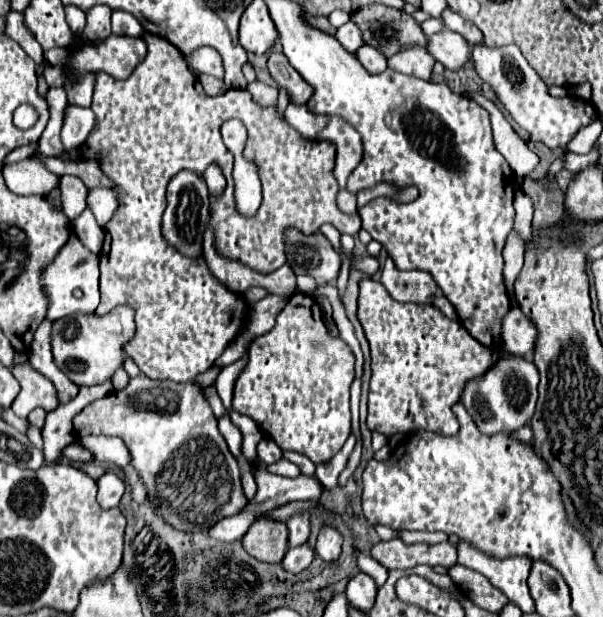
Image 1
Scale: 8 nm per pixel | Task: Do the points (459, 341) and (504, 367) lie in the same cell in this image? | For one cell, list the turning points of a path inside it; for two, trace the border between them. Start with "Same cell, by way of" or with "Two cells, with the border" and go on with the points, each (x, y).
Two cells, with the border (460, 402), (460, 397), (463, 397), (468, 381), (476, 380), (483, 376), (489, 368), (492, 368), (498, 357)

